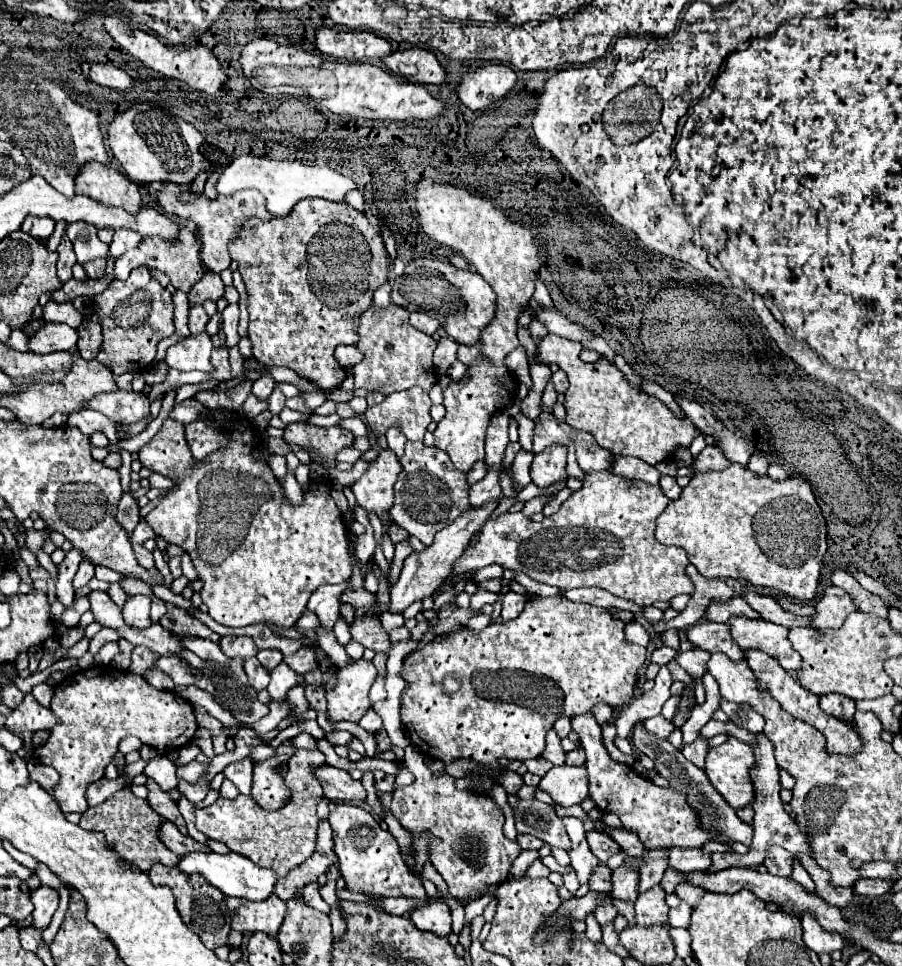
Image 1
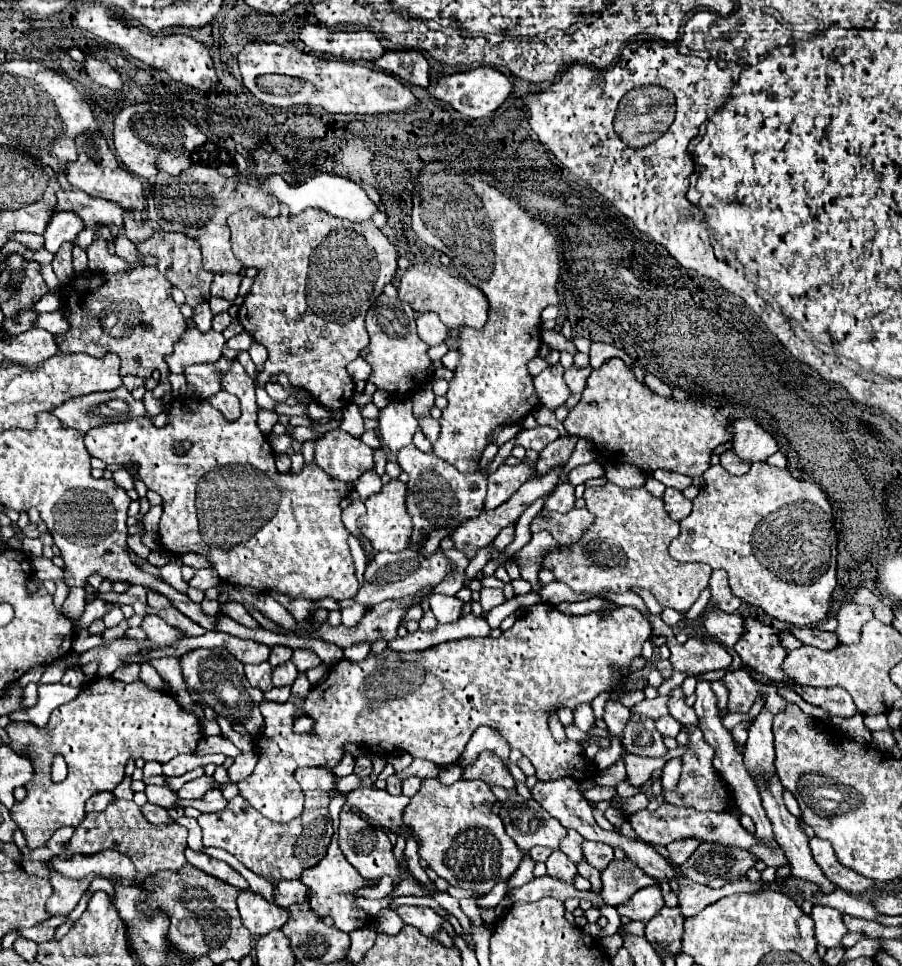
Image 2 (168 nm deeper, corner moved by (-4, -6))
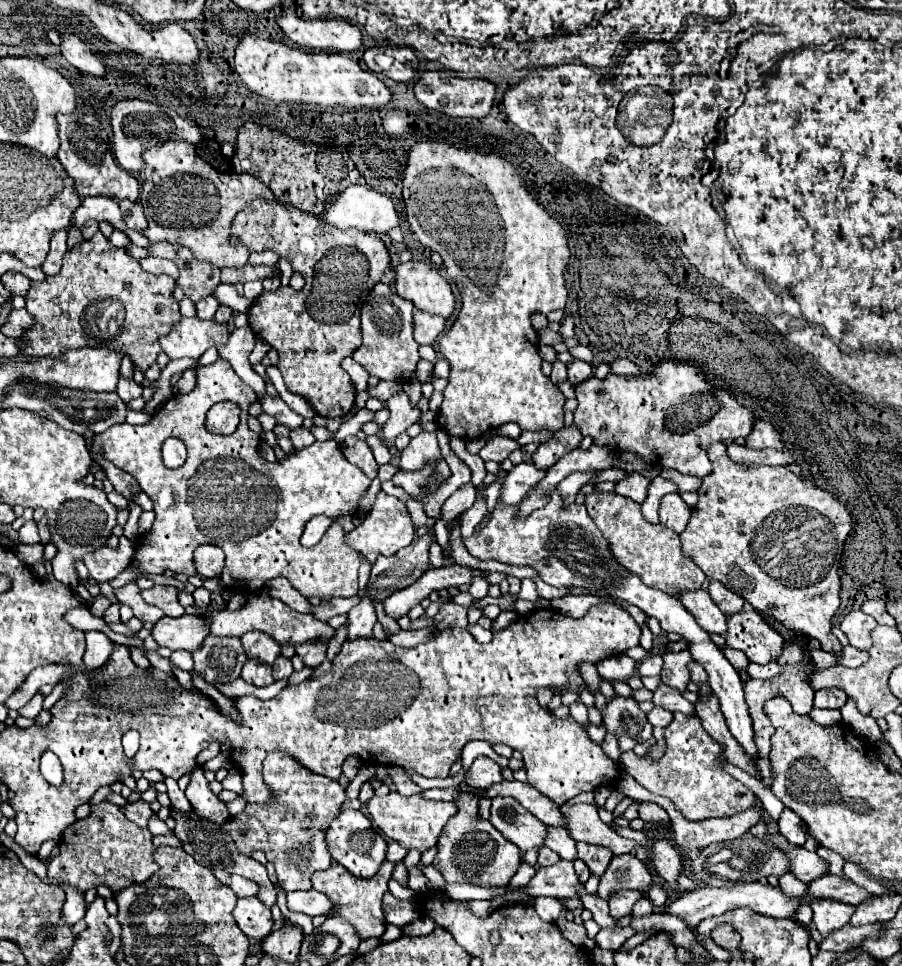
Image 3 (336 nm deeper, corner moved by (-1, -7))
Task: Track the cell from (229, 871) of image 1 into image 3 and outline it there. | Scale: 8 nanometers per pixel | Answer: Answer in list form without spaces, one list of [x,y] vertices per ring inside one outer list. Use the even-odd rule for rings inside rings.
[[[308,890],[308,892],[288,892],[288,908],[292,912],[302,912],[308,916],[332,916],[336,904],[322,892]]]

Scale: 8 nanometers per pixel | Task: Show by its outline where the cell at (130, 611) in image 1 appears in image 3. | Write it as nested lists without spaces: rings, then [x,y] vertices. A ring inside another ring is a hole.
[[[184,614],[180,618],[168,618],[156,622],[152,636],[160,646],[170,650],[194,652],[204,644],[204,638],[210,634],[210,620],[200,614]]]

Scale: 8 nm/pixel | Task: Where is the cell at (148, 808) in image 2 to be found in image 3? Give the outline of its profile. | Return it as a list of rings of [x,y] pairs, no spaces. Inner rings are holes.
[[[132,802],[132,804],[126,804],[120,808],[124,812],[124,816],[132,822],[136,822],[140,828],[146,828],[148,826],[148,818],[152,816],[152,810],[150,810],[150,804],[148,802]]]

